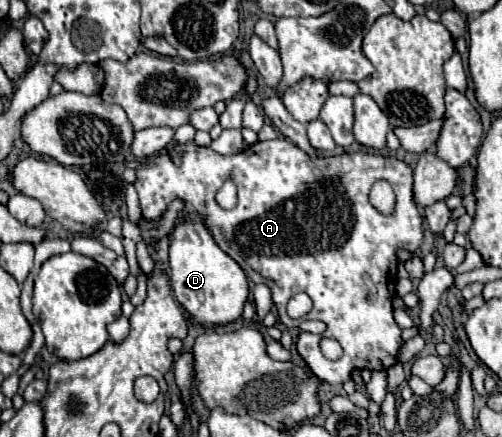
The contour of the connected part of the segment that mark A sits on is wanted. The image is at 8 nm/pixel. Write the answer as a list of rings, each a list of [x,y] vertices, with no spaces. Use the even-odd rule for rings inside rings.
[[[276,138],[270,142],[256,142],[248,146],[240,154],[234,156],[220,156],[210,148],[198,146],[194,140],[188,144],[172,144],[168,154],[158,154],[144,162],[130,160],[126,168],[136,170],[136,192],[142,206],[142,216],[146,220],[156,220],[168,208],[174,198],[186,200],[182,212],[186,214],[202,214],[206,216],[206,224],[214,238],[222,236],[228,244],[240,250],[242,258],[264,278],[274,282],[272,298],[278,308],[278,316],[284,326],[294,328],[294,322],[286,314],[286,304],[290,296],[296,292],[306,292],[314,308],[306,316],[308,320],[322,320],[326,330],[322,338],[334,338],[340,342],[344,356],[336,362],[324,358],[320,346],[316,342],[314,358],[306,358],[310,370],[328,384],[342,384],[350,378],[352,370],[388,370],[398,362],[398,352],[404,344],[402,330],[392,318],[392,300],[396,296],[396,266],[398,266],[398,248],[408,252],[416,252],[422,246],[422,216],[414,204],[412,196],[412,168],[402,160],[370,154],[370,152],[356,152],[356,154],[342,154],[342,156],[308,156],[302,152],[294,142],[286,138]],[[174,154],[182,154],[182,162],[176,166],[172,162]],[[224,180],[232,180],[238,188],[238,204],[232,210],[224,210],[216,204],[214,196],[220,190]],[[386,180],[396,194],[394,212],[390,216],[378,212],[370,200],[370,188],[374,182]]]

